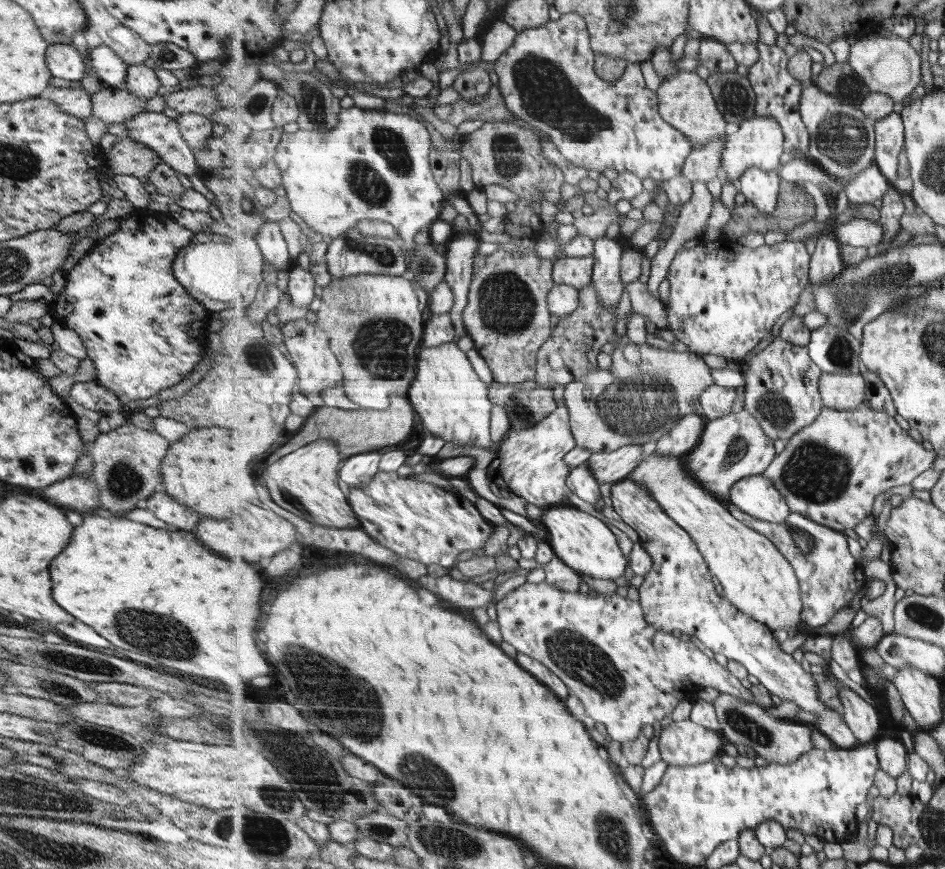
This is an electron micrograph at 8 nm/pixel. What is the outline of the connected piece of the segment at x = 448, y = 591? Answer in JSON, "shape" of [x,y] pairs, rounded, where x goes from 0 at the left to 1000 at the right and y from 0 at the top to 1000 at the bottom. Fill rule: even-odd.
{"shape":[[[473,661],[468,664],[450,662],[440,667],[462,688],[469,688],[486,700],[502,701],[524,693],[522,680],[512,679],[509,673],[481,667]]]}

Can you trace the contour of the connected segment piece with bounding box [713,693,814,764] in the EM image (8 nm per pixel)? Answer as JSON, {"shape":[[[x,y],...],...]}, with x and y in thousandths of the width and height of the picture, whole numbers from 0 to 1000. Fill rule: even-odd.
{"shape":[[[762,797],[754,807],[768,854],[794,858],[813,878],[835,879],[860,863],[860,835],[815,824],[810,814],[783,804],[779,800]]]}

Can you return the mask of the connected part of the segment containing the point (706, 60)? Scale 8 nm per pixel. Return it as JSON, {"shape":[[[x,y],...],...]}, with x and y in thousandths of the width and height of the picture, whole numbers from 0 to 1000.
{"shape":[[[742,43],[739,62],[743,76],[752,85],[774,83],[780,78],[781,71],[769,58],[768,51],[756,44]]]}

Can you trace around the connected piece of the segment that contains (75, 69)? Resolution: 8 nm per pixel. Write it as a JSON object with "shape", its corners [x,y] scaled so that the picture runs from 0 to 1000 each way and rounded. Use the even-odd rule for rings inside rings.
{"shape":[[[58,49],[49,55],[48,76],[53,85],[65,92],[73,92],[77,98],[83,97],[89,84],[89,75],[78,52]]]}

